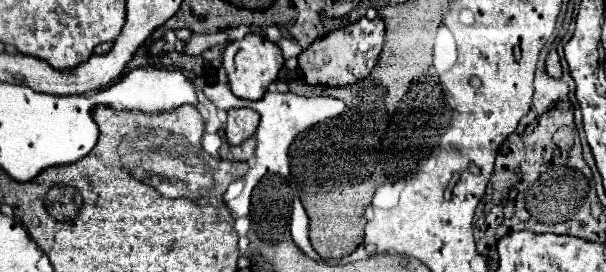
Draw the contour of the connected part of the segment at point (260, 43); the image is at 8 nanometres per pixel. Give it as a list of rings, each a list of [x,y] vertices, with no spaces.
[[[249,32],[249,34],[245,34],[245,38],[229,42],[223,52],[223,66],[227,70],[231,90],[235,96],[247,98],[247,100],[261,100],[263,98],[267,86],[277,80],[277,74],[283,68],[283,62],[285,60],[281,56],[279,46],[257,32]]]

